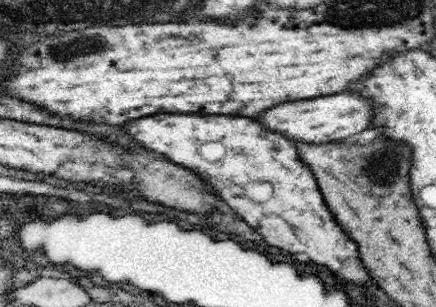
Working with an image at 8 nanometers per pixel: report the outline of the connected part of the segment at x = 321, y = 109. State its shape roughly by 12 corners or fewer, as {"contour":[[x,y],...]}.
{"contour":[[344,92],[278,104],[260,122],[286,138],[342,141],[372,124],[372,103]]}

